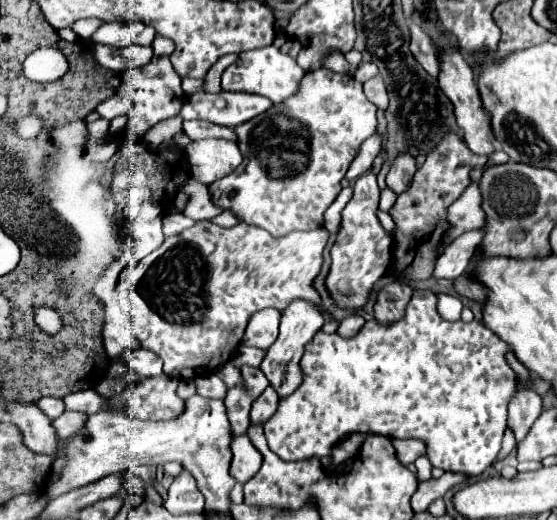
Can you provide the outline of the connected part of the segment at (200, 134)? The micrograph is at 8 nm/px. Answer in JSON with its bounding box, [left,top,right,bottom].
[184,120,236,142]

